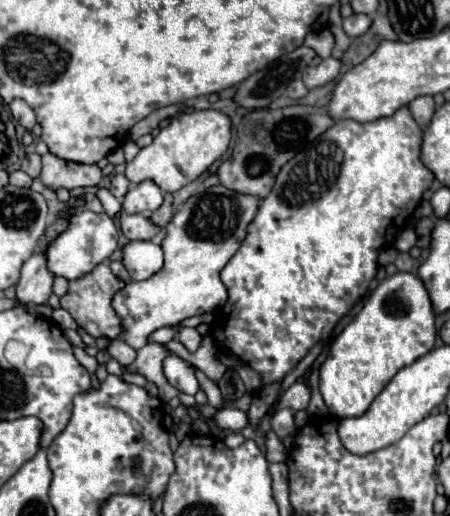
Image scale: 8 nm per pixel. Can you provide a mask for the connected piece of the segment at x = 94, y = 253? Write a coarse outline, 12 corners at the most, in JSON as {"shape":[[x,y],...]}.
{"shape":[[83,210],[49,244],[49,270],[77,280],[117,248],[103,212]]}

